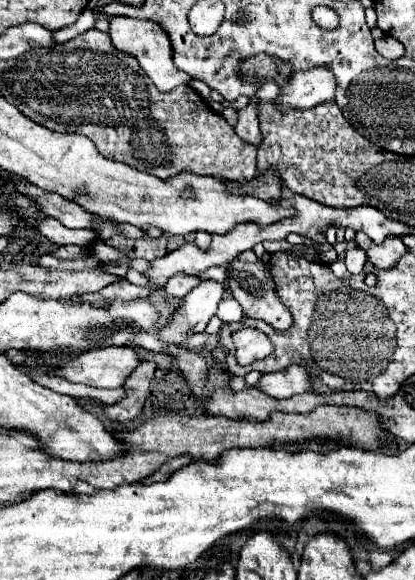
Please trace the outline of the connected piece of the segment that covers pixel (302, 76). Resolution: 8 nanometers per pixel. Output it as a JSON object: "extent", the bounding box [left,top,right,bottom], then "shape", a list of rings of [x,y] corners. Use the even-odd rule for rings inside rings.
{"extent":[275,69,333,113],"shape":[[[309,69],[293,73],[275,103],[281,113],[287,113],[289,109],[311,109],[333,99],[333,91],[333,73],[329,73],[329,69]]]}

